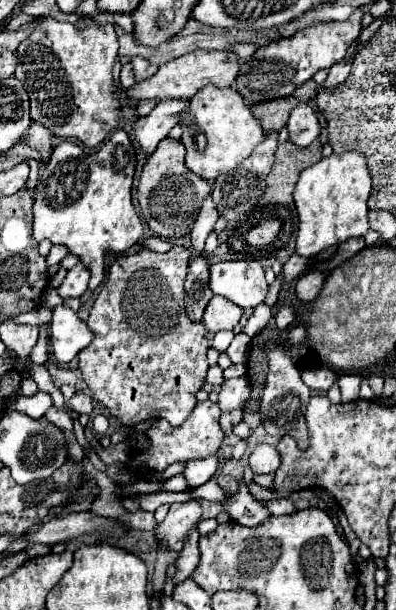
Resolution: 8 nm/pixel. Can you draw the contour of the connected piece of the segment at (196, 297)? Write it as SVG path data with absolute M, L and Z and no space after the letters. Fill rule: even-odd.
M195 257L189 263L189 273L185 277L185 311L189 313L191 321L201 321L211 297L209 263L203 257Z

